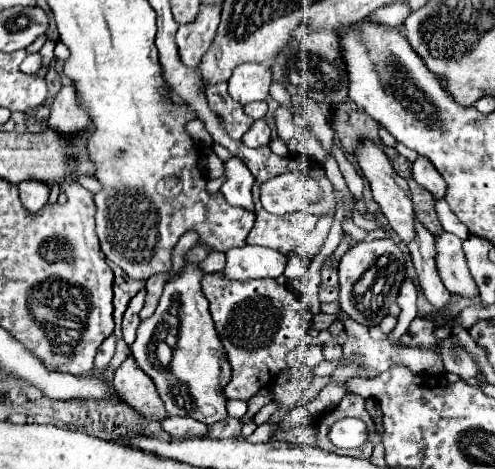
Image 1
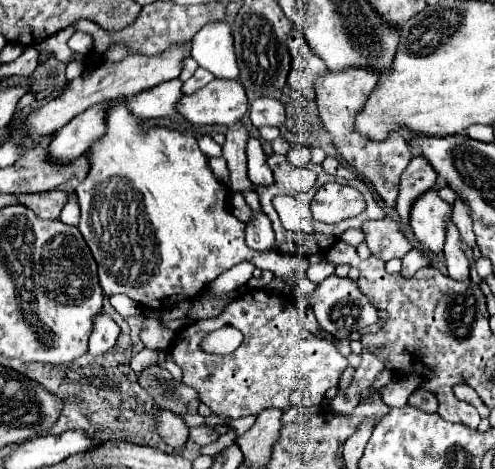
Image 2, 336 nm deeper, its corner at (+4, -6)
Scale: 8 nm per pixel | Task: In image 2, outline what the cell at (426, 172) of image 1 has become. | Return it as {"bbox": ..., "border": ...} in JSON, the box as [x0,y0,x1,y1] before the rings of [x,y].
{"bbox":[444,223,470,281],"border":[[[448,223],[448,231],[446,231],[446,243],[444,243],[444,257],[446,257],[446,265],[448,265],[448,275],[456,281],[464,281],[470,277],[470,261],[466,259],[464,251],[462,251],[462,241],[458,235],[458,229],[454,227],[454,223]]]}

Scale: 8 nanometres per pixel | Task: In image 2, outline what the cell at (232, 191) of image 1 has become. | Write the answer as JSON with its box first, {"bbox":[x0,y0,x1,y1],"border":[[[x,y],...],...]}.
{"bbox":[246,213,274,251],"border":[[[254,213],[254,221],[246,227],[246,245],[254,251],[272,251],[274,249],[272,223],[264,213]]]}

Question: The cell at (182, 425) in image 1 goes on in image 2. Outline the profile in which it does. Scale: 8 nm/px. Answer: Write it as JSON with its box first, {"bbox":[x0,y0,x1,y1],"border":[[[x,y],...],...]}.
{"bbox":[190,427,220,445],"border":[[[194,427],[194,429],[190,429],[190,441],[194,441],[194,443],[198,443],[198,445],[208,445],[208,443],[212,443],[212,441],[216,441],[220,437],[220,433],[216,433],[214,429],[210,429],[210,427]]]}

